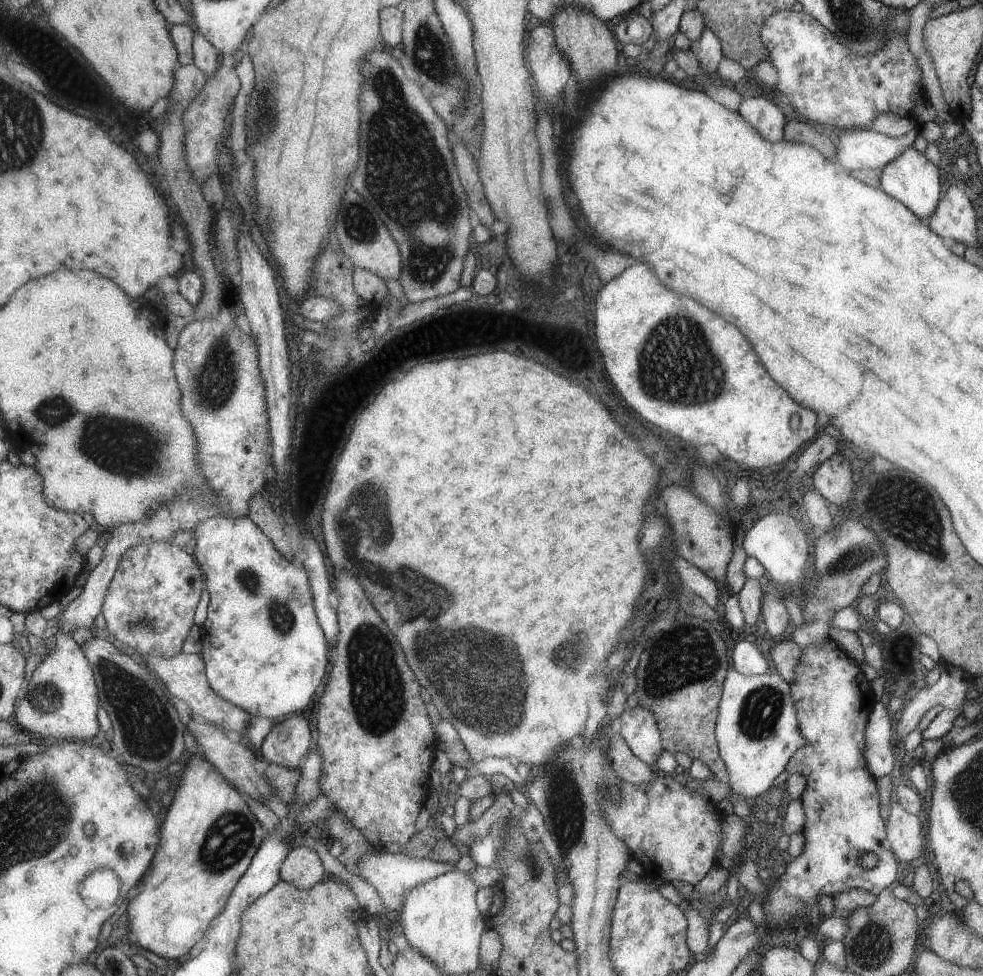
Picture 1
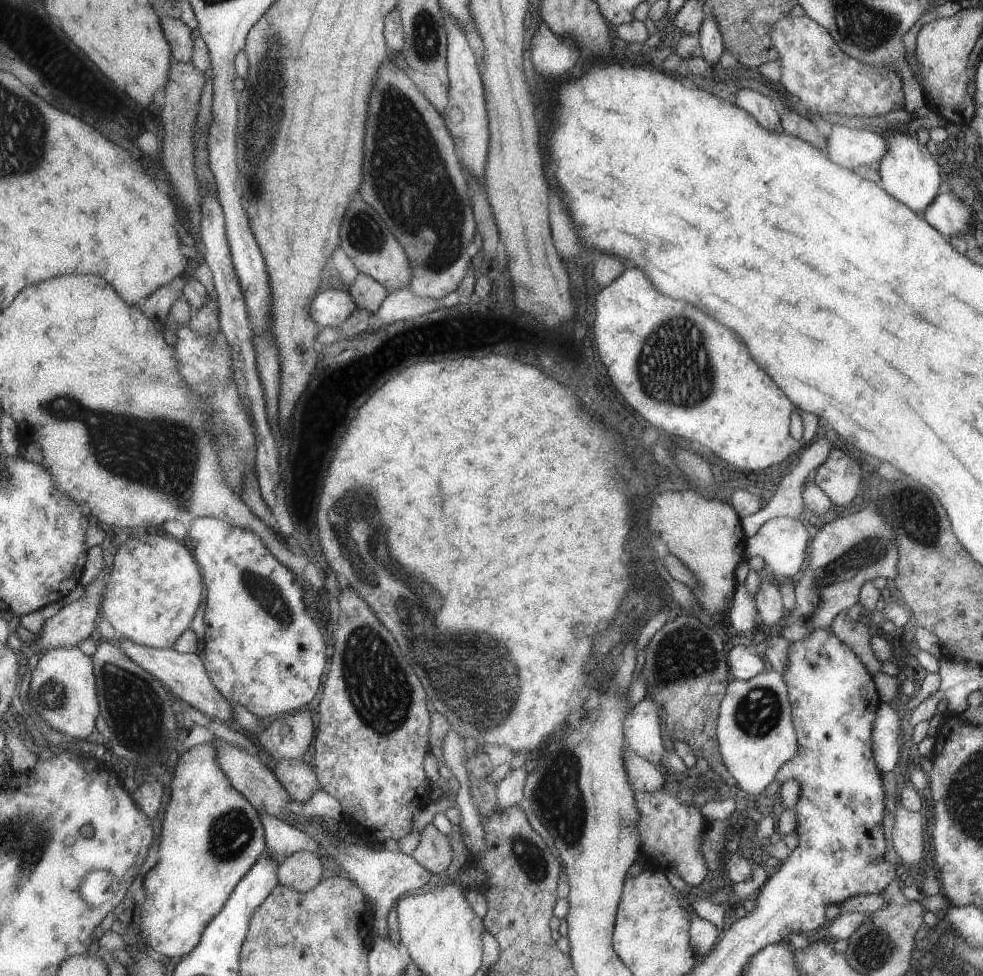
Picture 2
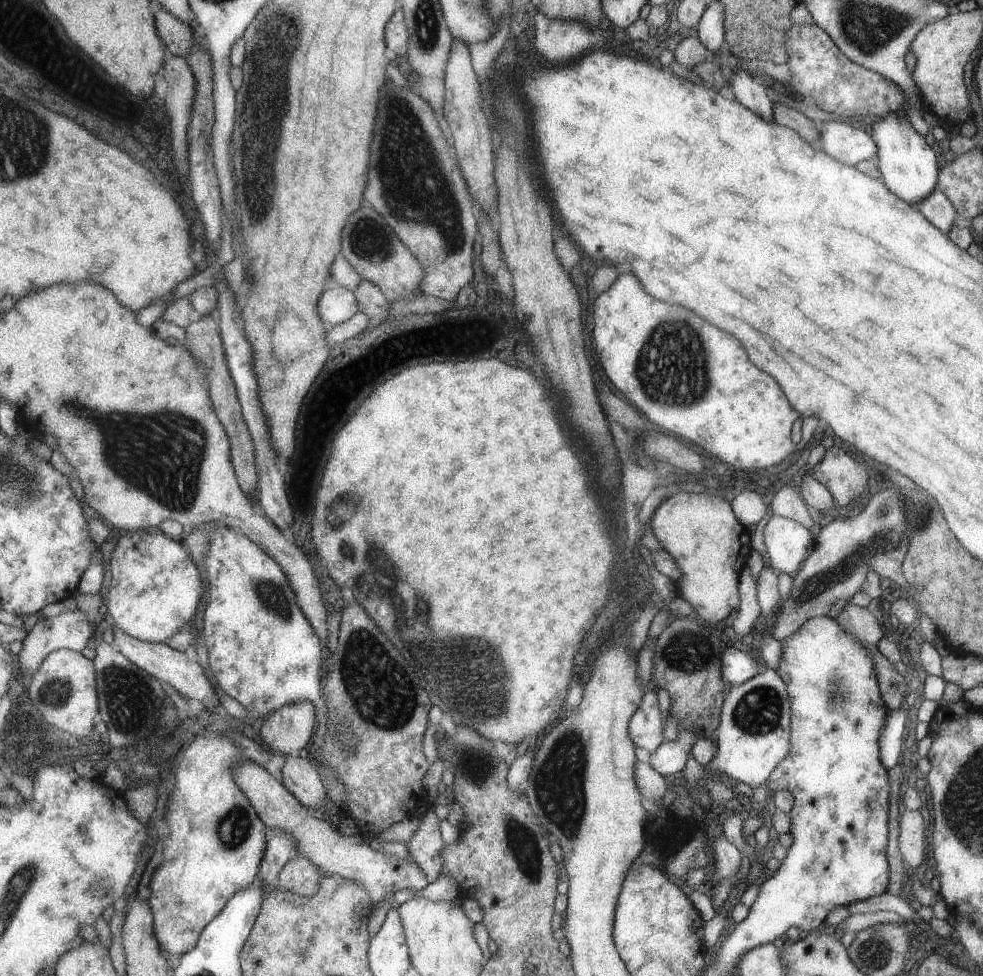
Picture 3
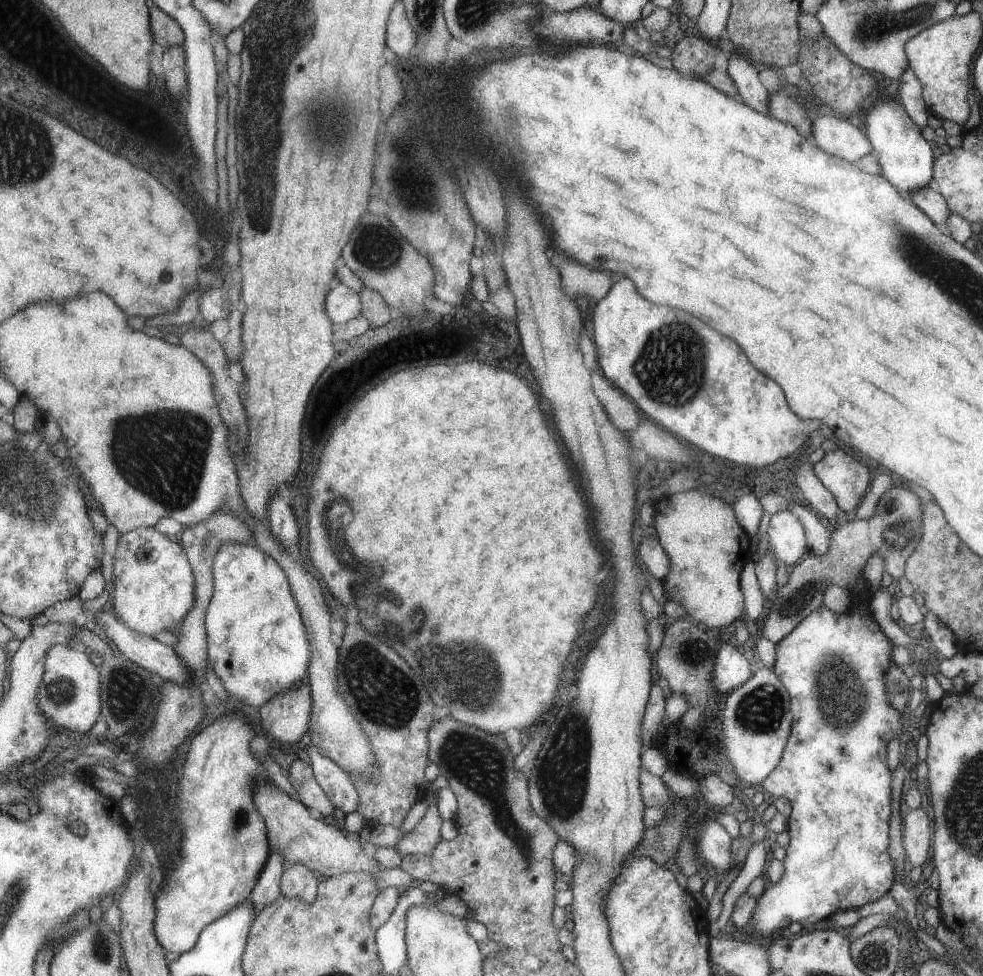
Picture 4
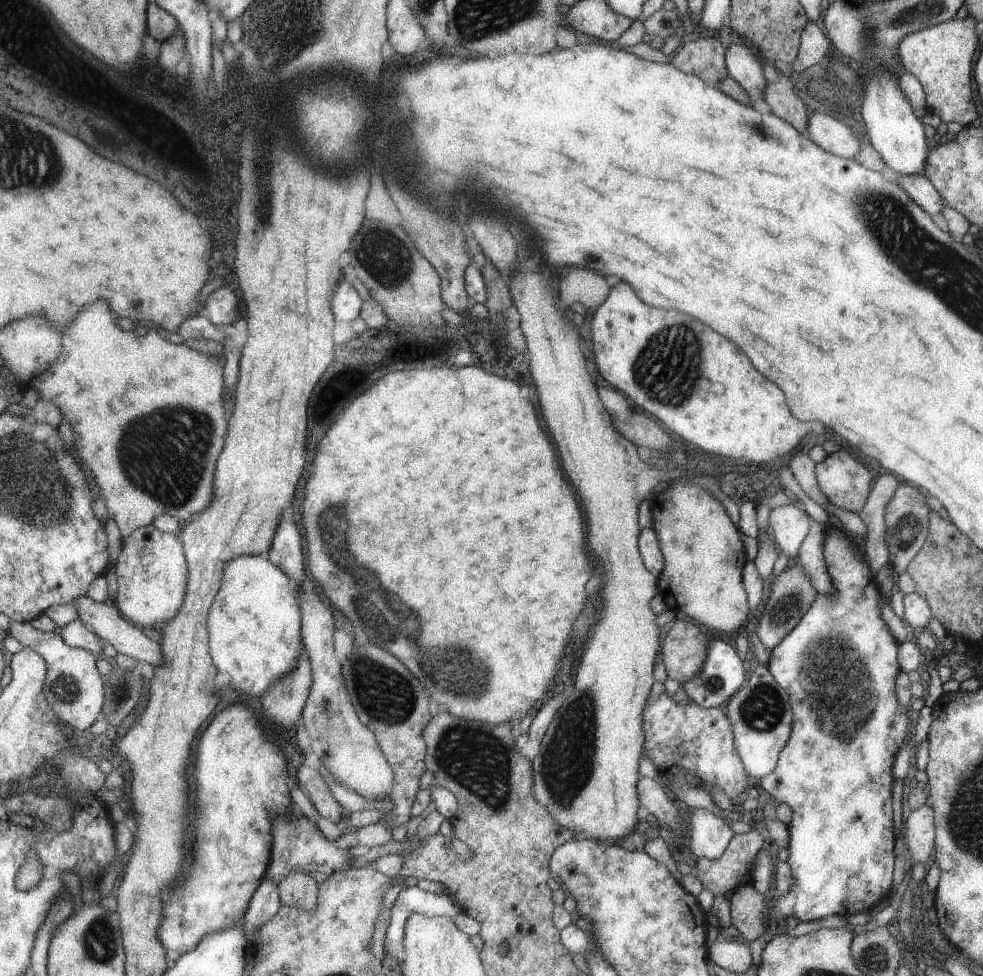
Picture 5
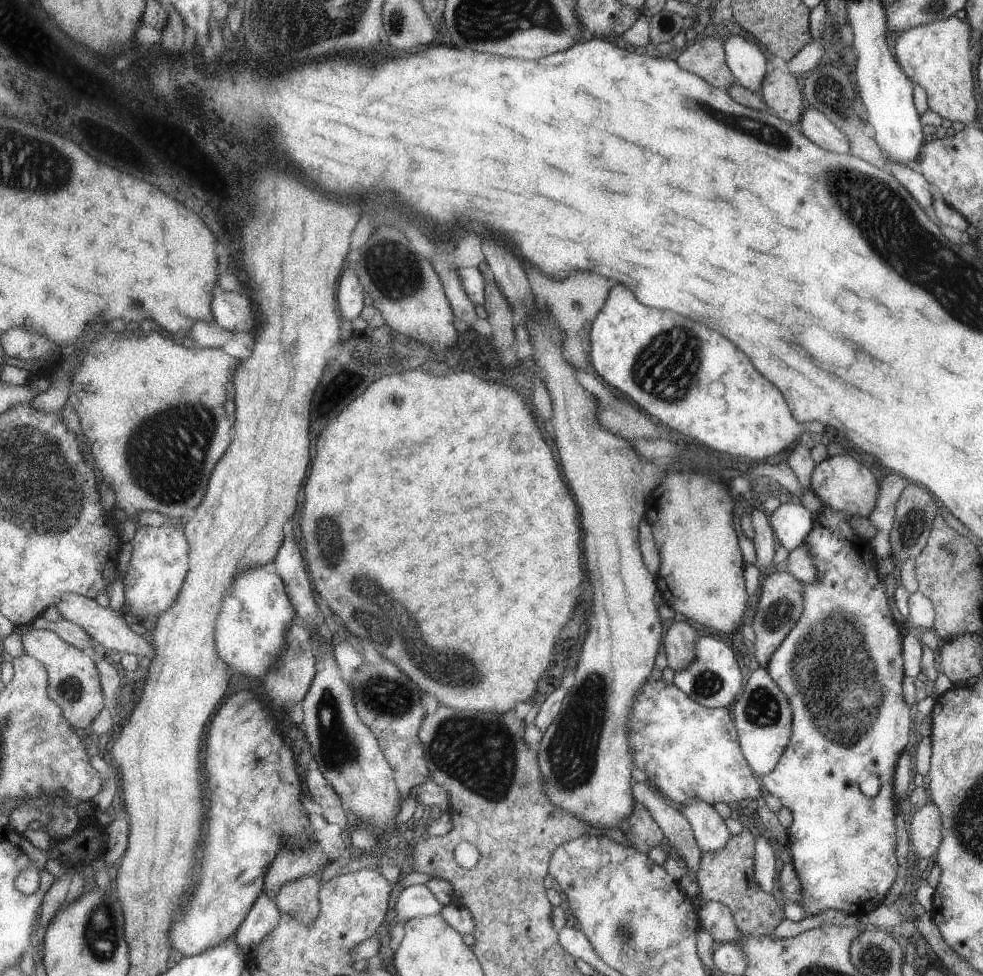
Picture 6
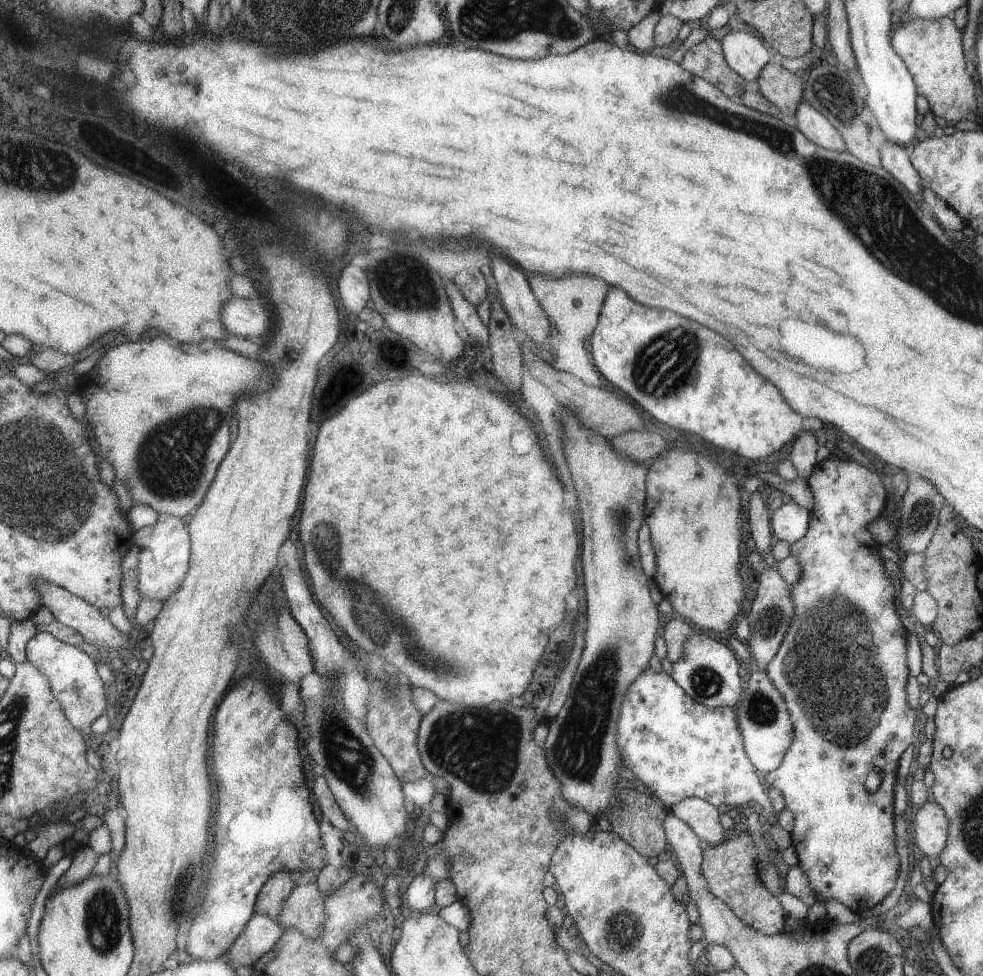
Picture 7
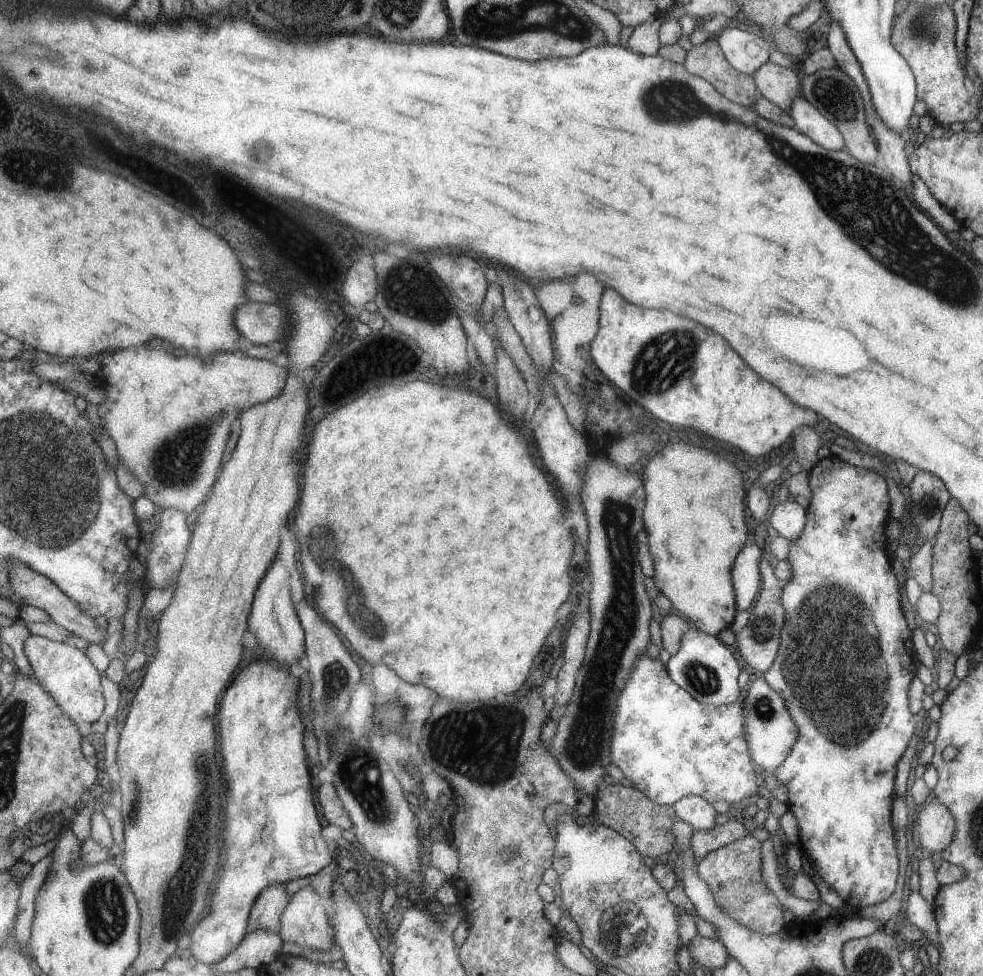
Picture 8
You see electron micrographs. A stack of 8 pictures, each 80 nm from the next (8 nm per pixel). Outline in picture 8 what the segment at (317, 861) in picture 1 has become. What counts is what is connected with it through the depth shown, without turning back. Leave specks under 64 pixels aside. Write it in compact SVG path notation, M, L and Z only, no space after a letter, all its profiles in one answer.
M307 886L292 894L291 902L282 914L280 937L284 942L328 951L336 944L334 928L328 912L331 900Z

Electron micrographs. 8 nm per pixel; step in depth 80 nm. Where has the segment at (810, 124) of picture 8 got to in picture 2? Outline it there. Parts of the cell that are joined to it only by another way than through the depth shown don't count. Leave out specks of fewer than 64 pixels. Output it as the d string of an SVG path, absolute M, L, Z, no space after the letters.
M833 125L827 140L829 160L841 167L855 170L859 166L878 164L889 152L883 133L876 134L864 128Z

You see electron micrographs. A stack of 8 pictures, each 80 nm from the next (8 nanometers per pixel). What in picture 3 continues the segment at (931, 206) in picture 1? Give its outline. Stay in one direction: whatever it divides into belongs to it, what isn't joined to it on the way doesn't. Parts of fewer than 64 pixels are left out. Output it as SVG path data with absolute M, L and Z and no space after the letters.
M903 111L889 112L871 128L871 135L877 144L877 169L885 188L905 202L915 205L918 200L927 198L935 188L935 154L925 144L925 140L913 130Z

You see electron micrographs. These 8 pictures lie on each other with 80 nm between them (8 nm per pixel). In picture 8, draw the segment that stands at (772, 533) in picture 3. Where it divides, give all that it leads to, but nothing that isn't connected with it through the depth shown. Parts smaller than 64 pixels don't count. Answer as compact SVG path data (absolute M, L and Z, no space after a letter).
M783 501L774 506L769 516L769 524L777 531L779 536L788 541L796 539L804 530L807 509L795 501Z

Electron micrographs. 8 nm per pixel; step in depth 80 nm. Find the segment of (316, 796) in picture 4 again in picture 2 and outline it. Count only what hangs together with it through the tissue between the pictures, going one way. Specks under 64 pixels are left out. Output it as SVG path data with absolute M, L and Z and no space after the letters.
M303 760L278 761L272 771L277 779L289 792L291 800L305 803L313 798L313 794L320 790L319 778L314 770L314 765Z

